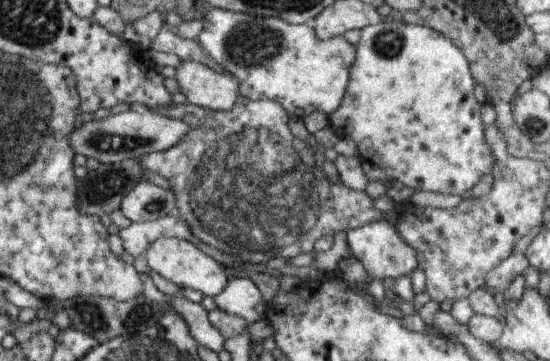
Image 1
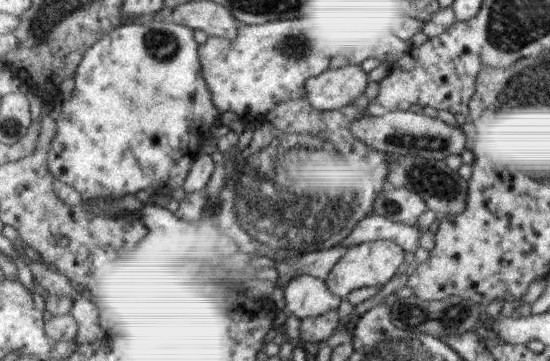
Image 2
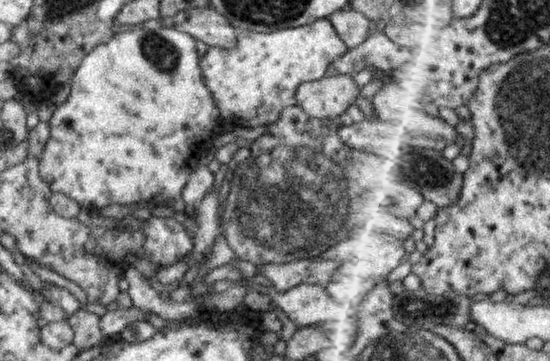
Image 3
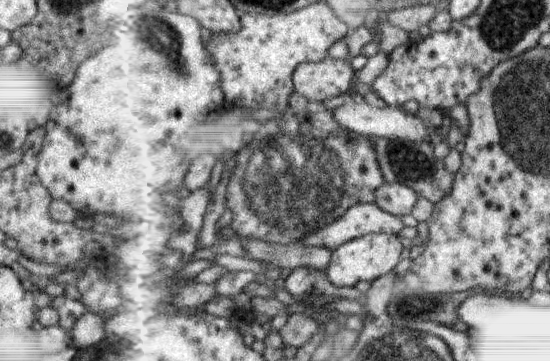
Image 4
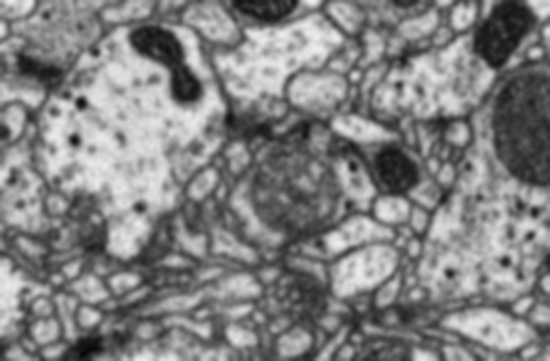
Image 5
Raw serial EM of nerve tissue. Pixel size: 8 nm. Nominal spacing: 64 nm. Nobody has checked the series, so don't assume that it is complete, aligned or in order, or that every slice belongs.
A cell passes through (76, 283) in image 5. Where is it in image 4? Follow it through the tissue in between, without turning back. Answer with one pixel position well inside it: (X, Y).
(20, 204)

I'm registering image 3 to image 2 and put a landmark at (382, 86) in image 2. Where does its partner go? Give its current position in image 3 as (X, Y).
(381, 94)

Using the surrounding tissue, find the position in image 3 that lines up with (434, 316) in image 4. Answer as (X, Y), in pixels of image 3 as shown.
(436, 319)

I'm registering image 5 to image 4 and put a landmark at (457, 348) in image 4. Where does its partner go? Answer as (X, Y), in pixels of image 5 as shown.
(457, 358)

